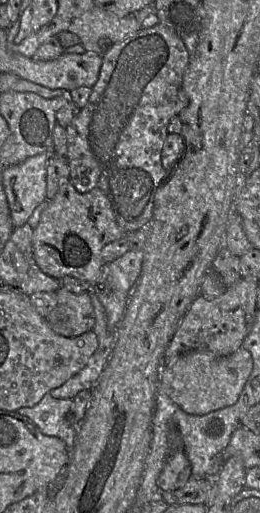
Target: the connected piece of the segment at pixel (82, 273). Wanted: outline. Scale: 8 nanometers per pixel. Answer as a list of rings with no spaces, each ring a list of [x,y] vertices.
[[[68,179],[62,183],[41,213],[38,225],[33,229],[32,251],[36,264],[45,274],[58,280],[72,276],[93,284],[102,272],[102,248],[122,238],[128,240],[129,250],[143,250],[144,230],[122,230],[115,220],[109,200],[101,189],[94,187],[87,193],[79,193]]]

